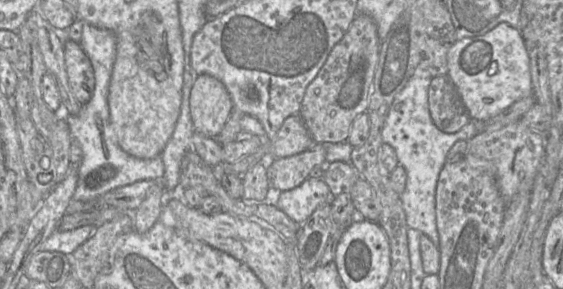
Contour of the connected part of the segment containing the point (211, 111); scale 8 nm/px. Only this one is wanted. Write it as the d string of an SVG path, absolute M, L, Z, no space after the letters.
M198 75L190 93L190 115L196 132L215 138L233 111L224 84L213 76Z

